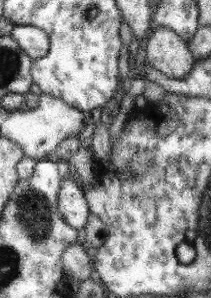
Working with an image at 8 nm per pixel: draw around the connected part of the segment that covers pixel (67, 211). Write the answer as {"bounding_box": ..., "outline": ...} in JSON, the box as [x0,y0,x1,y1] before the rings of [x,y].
{"bounding_box":[59,177,89,228],"outline":[[[69,177],[60,184],[59,211],[71,228],[85,228],[88,220],[89,204],[79,182]]]}

